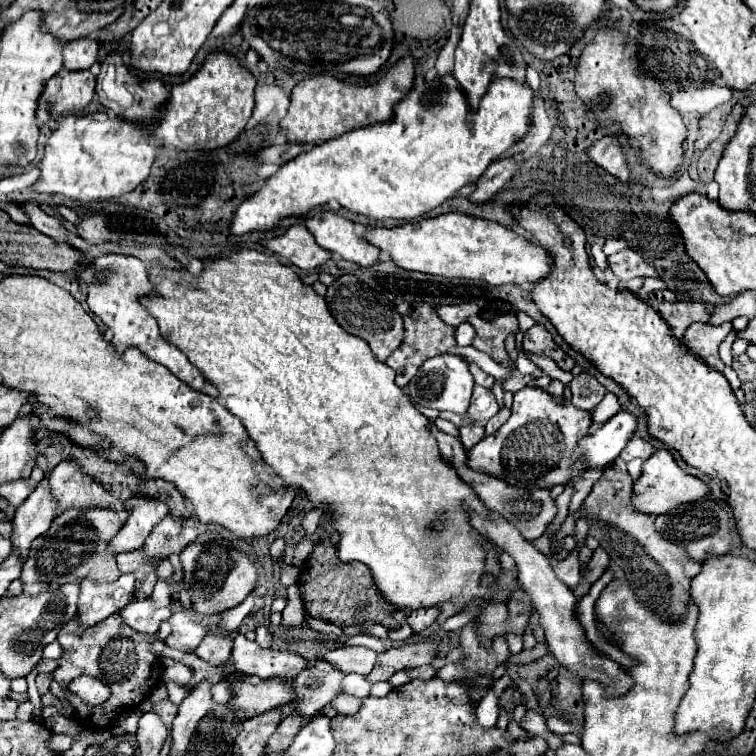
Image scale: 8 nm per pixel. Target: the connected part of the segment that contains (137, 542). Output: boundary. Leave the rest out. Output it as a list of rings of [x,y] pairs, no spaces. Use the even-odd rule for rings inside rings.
[[[133,497],[125,501],[125,511],[129,513],[125,527],[107,545],[115,555],[141,549],[151,529],[167,515],[167,505],[147,497]]]

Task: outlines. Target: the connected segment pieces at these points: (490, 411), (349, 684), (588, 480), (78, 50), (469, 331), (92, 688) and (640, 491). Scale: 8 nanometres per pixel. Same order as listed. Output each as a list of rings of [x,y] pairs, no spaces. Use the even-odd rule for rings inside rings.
[[[475,385],[467,415],[469,415],[473,421],[487,421],[487,419],[491,419],[497,411],[499,411],[499,405],[497,405],[491,389],[485,389],[485,387],[481,387],[481,385]]]
[[[356,673],[347,674],[347,677],[344,677],[341,684],[343,692],[351,693],[351,695],[361,697],[361,699],[369,695],[369,687],[371,687],[371,683],[367,683],[365,677],[361,677],[361,675]]]
[[[583,471],[583,473],[577,477],[577,481],[575,481],[575,493],[573,493],[571,505],[569,505],[569,511],[571,511],[571,513],[581,507],[583,499],[589,495],[593,483],[601,477],[601,473],[603,473],[603,471]]]
[[[77,39],[63,45],[63,65],[67,71],[85,71],[97,59],[99,43],[93,39]]]
[[[461,323],[455,327],[455,341],[459,347],[465,347],[465,345],[471,345],[475,337],[475,329],[469,325],[469,323]]]
[[[77,677],[77,679],[73,679],[71,685],[69,685],[69,691],[75,693],[77,697],[85,699],[85,703],[91,705],[91,707],[101,705],[111,695],[111,689],[107,689],[107,685],[103,685],[95,677]]]
[[[661,449],[661,451],[655,451],[647,461],[643,461],[643,467],[641,467],[641,475],[639,479],[635,481],[633,485],[633,497],[631,497],[631,503],[635,505],[635,511],[639,513],[653,513],[653,515],[661,515],[661,513],[667,513],[683,503],[693,503],[693,501],[699,501],[705,493],[707,493],[707,483],[683,473],[675,459],[671,457],[669,451]]]

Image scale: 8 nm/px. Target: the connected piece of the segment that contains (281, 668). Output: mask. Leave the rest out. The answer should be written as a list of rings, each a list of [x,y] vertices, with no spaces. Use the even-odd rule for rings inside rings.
[[[239,633],[233,641],[233,665],[243,675],[257,677],[287,677],[293,681],[305,667],[307,661],[293,651],[273,651],[261,649],[255,641],[249,641]]]

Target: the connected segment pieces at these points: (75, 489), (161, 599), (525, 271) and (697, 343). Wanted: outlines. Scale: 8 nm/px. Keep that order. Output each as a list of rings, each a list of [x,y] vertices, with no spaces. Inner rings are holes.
[[[61,461],[53,469],[49,475],[49,487],[51,487],[51,495],[59,503],[57,513],[63,513],[67,509],[105,507],[105,509],[115,509],[121,517],[125,517],[123,501],[107,493],[89,475],[81,473],[75,461]]]
[[[159,579],[157,585],[155,585],[155,589],[153,589],[151,599],[157,603],[155,607],[167,607],[171,603],[171,581]]]
[[[445,213],[435,219],[421,219],[393,229],[367,229],[365,237],[371,245],[391,253],[393,261],[407,271],[447,279],[479,279],[497,287],[537,283],[551,273],[553,265],[551,255],[543,247],[527,241],[513,229],[461,213]]]
[[[695,323],[687,329],[687,333],[683,335],[681,341],[693,355],[703,359],[711,369],[723,373],[731,387],[739,387],[741,381],[739,381],[737,373],[731,367],[725,367],[723,361],[719,359],[719,353],[717,353],[719,345],[731,333],[731,329],[733,329],[731,323],[723,323],[719,327],[711,327],[707,323]]]

